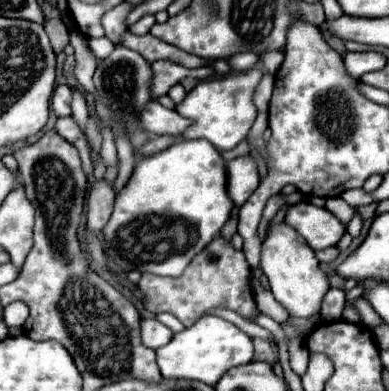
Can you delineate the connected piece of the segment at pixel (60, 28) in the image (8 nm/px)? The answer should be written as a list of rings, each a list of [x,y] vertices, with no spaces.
[[[61,19],[49,20],[45,25],[45,30],[55,53],[63,51],[64,47],[69,43],[69,30],[63,21]]]

